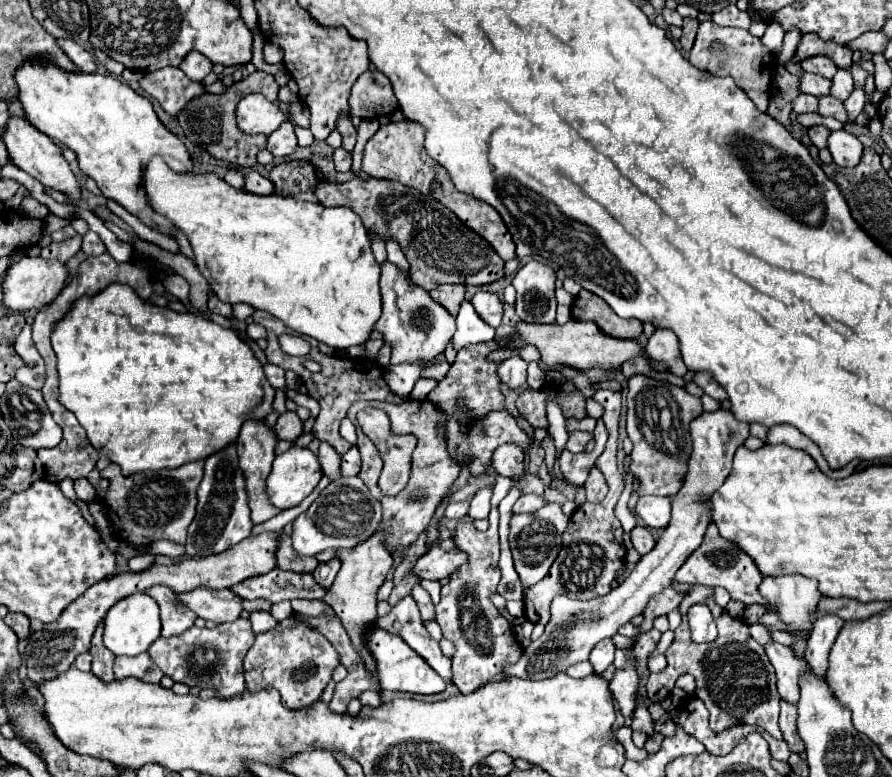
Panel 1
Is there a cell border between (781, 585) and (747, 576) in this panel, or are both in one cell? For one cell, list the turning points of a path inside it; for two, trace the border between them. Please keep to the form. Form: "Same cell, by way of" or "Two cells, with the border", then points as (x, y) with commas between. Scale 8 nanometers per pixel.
Two cells, with the border (762, 577), (761, 584), (758, 586), (758, 590), (759, 593), (763, 596), (763, 599), (765, 599), (764, 605)

